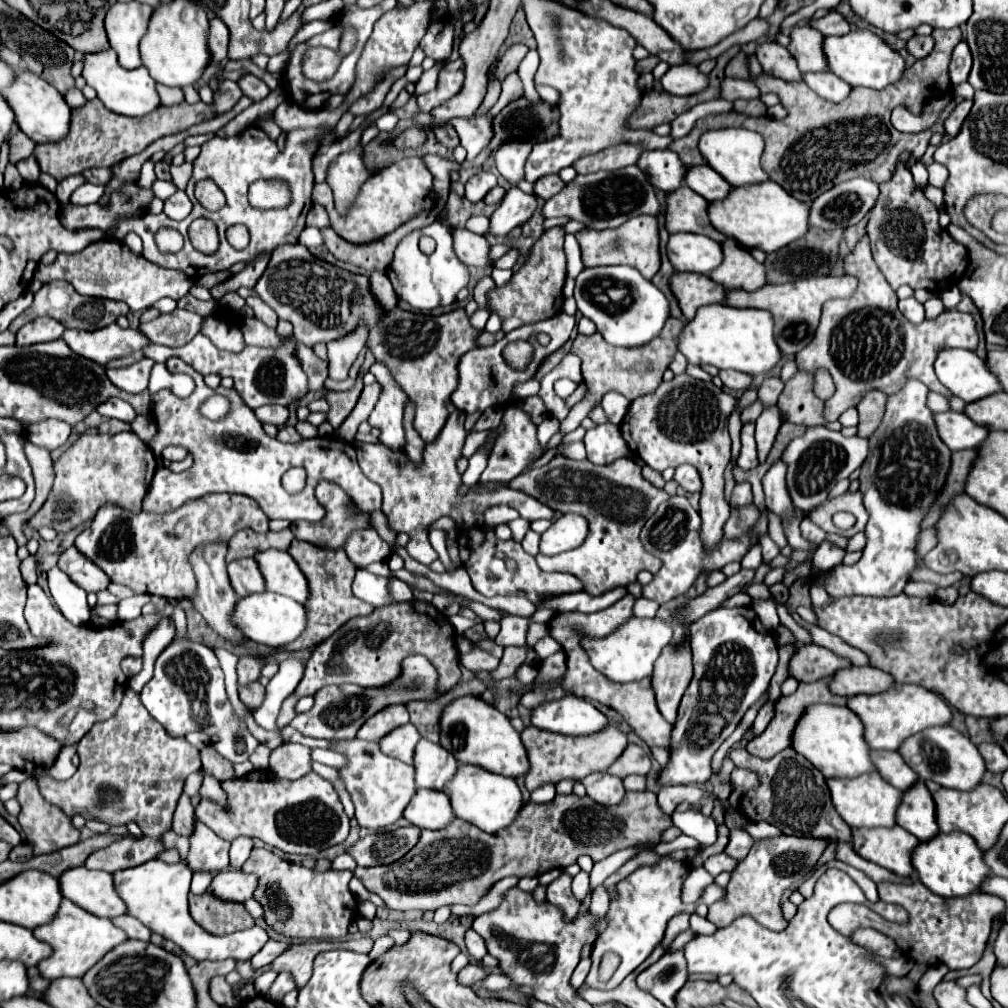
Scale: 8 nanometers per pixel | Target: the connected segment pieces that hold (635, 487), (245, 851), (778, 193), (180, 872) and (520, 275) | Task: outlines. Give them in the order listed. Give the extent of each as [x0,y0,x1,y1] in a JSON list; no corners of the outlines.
[[483,456,669,596],[229,836,253,868],[709,180,809,252],[113,860,269,960],[487,228,565,332]]

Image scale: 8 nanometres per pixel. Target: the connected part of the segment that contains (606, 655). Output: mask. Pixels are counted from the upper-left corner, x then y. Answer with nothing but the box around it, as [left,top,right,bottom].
[583,616,673,682]

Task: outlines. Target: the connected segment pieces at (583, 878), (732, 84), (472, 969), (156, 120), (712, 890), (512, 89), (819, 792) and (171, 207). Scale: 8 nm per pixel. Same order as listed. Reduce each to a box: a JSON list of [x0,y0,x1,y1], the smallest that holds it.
[[573,872,589,902],[721,78,759,102],[457,964,487,986],[35,80,243,182],[699,884,725,906],[488,74,519,117],[729,748,851,842],[163,190,191,220]]

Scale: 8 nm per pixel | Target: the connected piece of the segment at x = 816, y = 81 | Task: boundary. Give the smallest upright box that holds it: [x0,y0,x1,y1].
[803,70,851,102]

